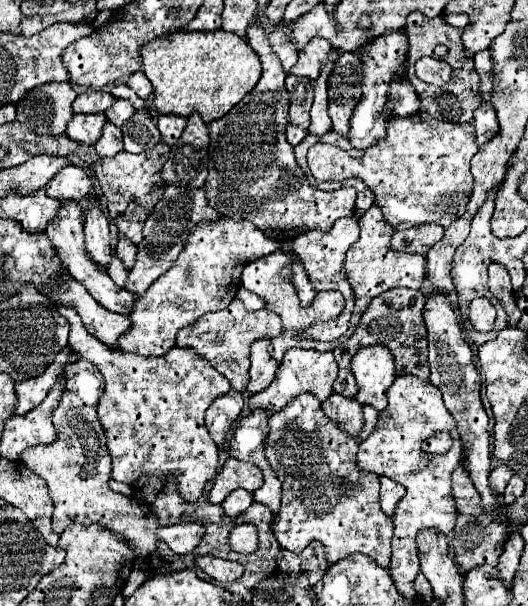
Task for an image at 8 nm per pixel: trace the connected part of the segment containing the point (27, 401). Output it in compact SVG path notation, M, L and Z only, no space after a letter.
M70 347L62 349L62 353L58 353L58 357L54 357L54 365L50 365L50 369L46 369L46 373L42 373L42 377L34 377L34 379L16 383L16 395L18 395L16 415L24 415L24 413L32 411L36 405L40 405L46 399L46 395L50 393L54 383L62 377L62 369L66 367L70 353L72 353Z

